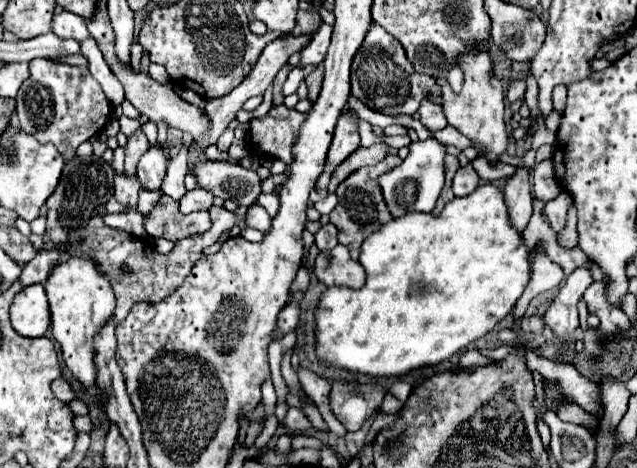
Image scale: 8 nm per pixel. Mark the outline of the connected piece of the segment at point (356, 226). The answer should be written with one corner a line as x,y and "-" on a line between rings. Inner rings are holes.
386,156
376,166
366,166
366,168
360,168
358,172
350,174
336,190
338,206
330,212
330,222
338,228
338,240
340,240
340,244
344,244
350,250
350,256
354,260
358,260
362,240
368,238
372,232
376,232
382,224
392,220
390,212
386,208
386,202
380,194
380,188
378,188
378,176
392,170
398,164
400,164
398,156

